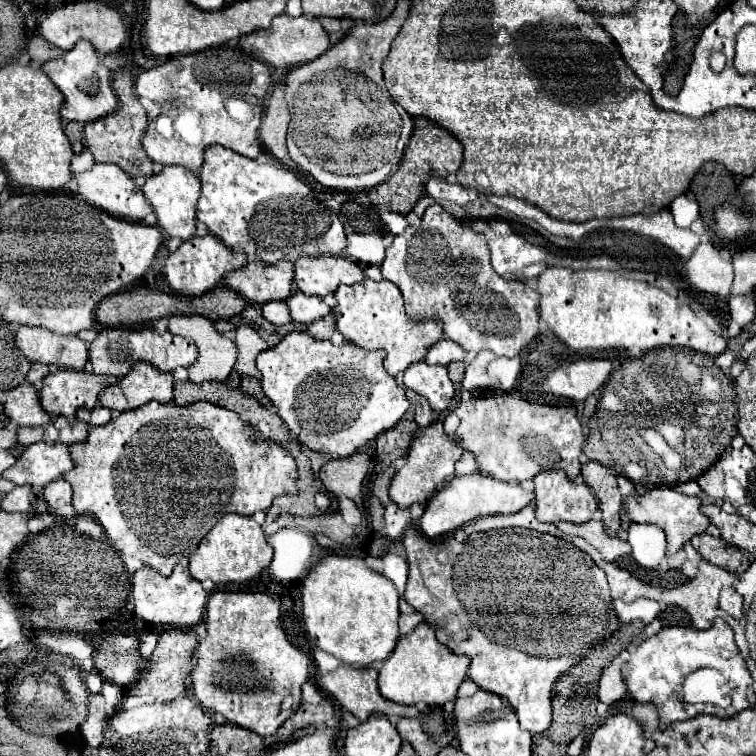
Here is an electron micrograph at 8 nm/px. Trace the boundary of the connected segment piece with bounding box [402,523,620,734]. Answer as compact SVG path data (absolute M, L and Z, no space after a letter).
M538 523L538 527L518 527L516 525L516 527L488 529L488 531L478 533L474 539L464 539L464 541L458 541L454 537L442 537L442 539L430 541L424 535L420 535L416 531L416 527L410 527L410 529L406 529L402 543L404 543L406 551L408 551L408 565L410 565L410 575L408 575L404 599L416 611L420 611L424 615L426 623L430 623L434 627L436 637L438 637L440 643L444 643L456 655L470 655L470 659L472 659L472 665L470 665L470 671L468 671L470 679L476 685L480 685L484 691L496 693L498 697L506 699L510 703L510 707L516 711L522 730L532 734L542 733L547 730L552 722L550 691L552 691L558 675L562 675L572 665L576 665L580 659L584 659L594 647L598 647L594 643L602 643L604 639L608 639L620 625L618 617L616 617L616 613L612 609L612 599L610 599L610 591L608 591L608 583L606 583L604 571L600 571L588 555L584 555L584 552L576 549L576 537L560 533L550 523Z

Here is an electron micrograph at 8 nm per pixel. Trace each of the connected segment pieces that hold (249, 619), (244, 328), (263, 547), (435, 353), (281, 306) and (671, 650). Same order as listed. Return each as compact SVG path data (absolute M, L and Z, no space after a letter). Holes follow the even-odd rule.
M212 593L206 605L206 639L198 643L194 649L194 667L190 671L190 689L194 697L212 713L224 715L228 723L234 723L238 727L250 729L258 735L272 735L278 731L278 727L294 715L294 711L302 703L302 685L308 679L308 665L310 659L304 655L298 647L294 647L282 627L280 627L280 605L270 595L264 593ZM234 657L244 657L248 663L254 665L258 679L266 681L266 685L256 687L244 687L242 683L234 683L234 679L212 679L212 673L216 673L224 663L232 661Z
M240 325L236 329L234 343L238 347L238 373L260 379L260 371L256 369L256 355L268 349L268 343L248 325Z
M228 513L202 539L194 557L190 557L190 573L198 581L210 579L214 583L246 583L264 571L270 561L272 547L268 545L262 527L252 517Z
M440 339L426 355L426 363L430 365L448 365L452 361L464 361L464 359L466 359L466 351L450 339Z
M284 301L264 303L264 307L262 307L260 311L262 311L262 317L264 317L266 321L270 321L272 325L276 325L276 327L286 325L286 323L292 321L292 319L290 319L290 311L288 311L288 307L286 307Z
M716 619L706 631L690 627L662 629L630 653L630 659L622 665L622 679L632 701L654 703L658 709L660 729L696 715L730 719L738 711L752 707L748 691L754 685L754 679L734 643L734 631L724 619Z

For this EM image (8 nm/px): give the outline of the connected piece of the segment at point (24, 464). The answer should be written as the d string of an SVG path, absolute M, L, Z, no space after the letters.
M34 443L24 449L18 463L4 471L4 477L16 485L38 485L44 487L50 481L70 471L70 451L62 443Z

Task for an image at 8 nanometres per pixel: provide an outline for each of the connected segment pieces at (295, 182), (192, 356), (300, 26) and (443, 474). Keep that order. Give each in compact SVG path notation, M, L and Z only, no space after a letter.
M212 145L204 151L202 165L202 193L198 199L196 219L208 227L228 249L236 253L246 253L262 263L278 263L280 259L294 259L300 255L320 257L320 255L342 255L346 249L346 235L338 215L326 205L322 193L316 193L306 185L294 171L274 163L258 163L244 155Z
M106 327L98 333L98 337L90 343L90 361L94 365L94 373L122 377L128 373L134 361L146 361L160 371L172 373L178 367L188 367L198 357L196 345L190 339L180 335L172 335L168 331L160 333L154 327L126 329L126 327Z
M278 15L272 19L270 29L260 29L240 37L240 47L248 51L248 55L252 55L254 59L260 59L274 69L284 69L290 65L302 65L318 59L330 47L330 39L318 19L308 19L304 15L290 19L288 15Z
M442 419L434 421L428 427L418 429L418 433L410 445L404 467L394 475L394 479L390 483L390 489L388 489L390 499L400 509L410 507L412 503L424 505L448 479L454 477L454 463L460 459L460 455L462 455L462 449L444 433Z

